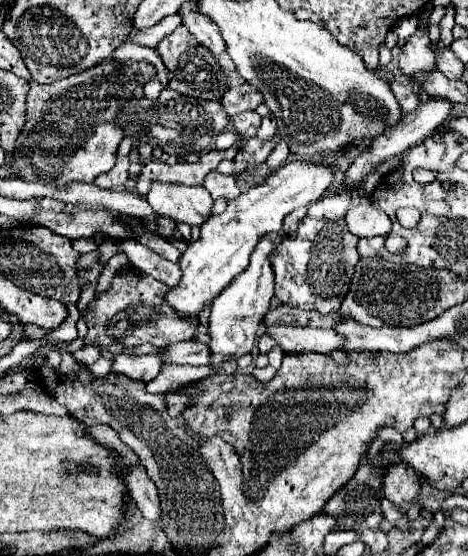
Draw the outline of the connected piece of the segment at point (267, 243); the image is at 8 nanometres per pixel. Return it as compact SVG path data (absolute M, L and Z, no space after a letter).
M282 233L266 235L250 255L250 265L246 271L242 271L212 303L210 313L210 349L214 353L212 365L218 367L228 359L238 359L244 353L250 353L258 325L262 323L264 315L270 309L270 301L274 297L274 271L270 265L270 257L274 255L274 249L278 247L278 241L282 241Z

